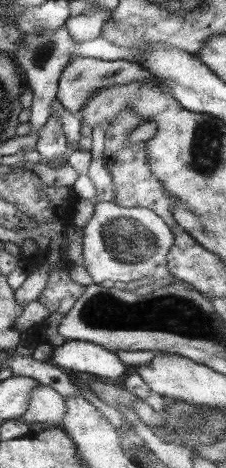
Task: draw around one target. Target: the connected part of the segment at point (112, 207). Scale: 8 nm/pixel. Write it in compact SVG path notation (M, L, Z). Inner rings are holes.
M115 203L95 204L93 216L83 226L82 254L84 266L97 285L128 286L141 278L179 282L167 267L167 254L175 235L167 222L147 207L120 207Z

